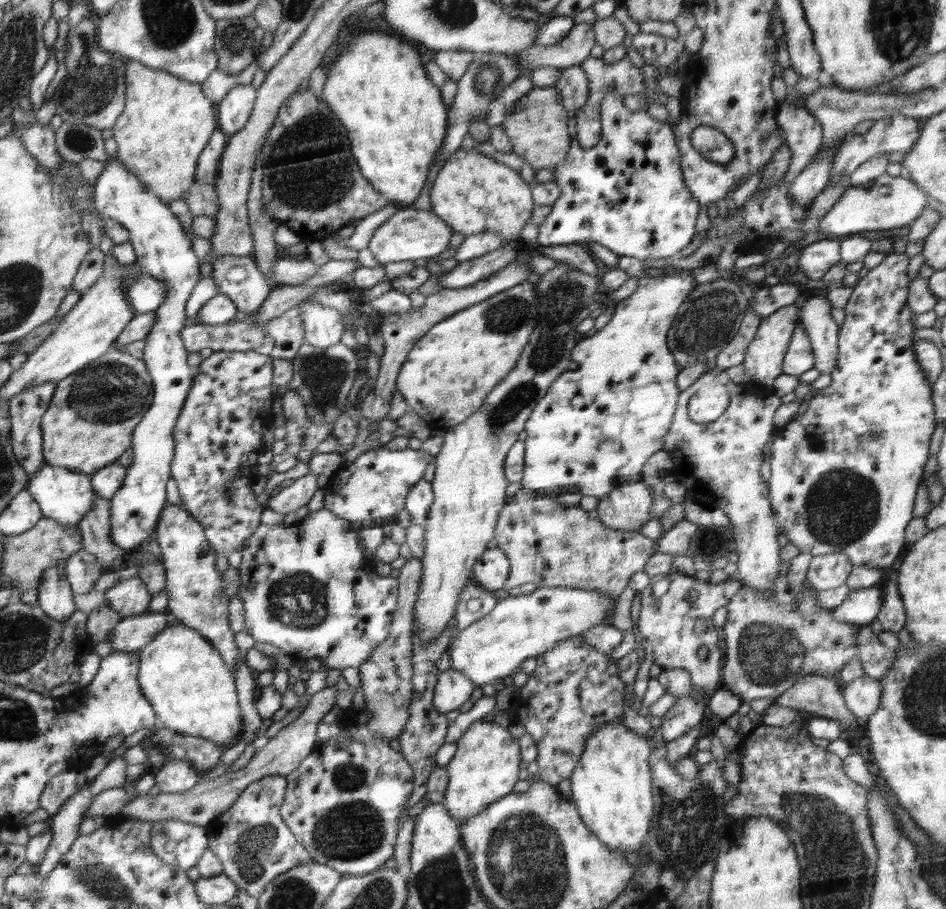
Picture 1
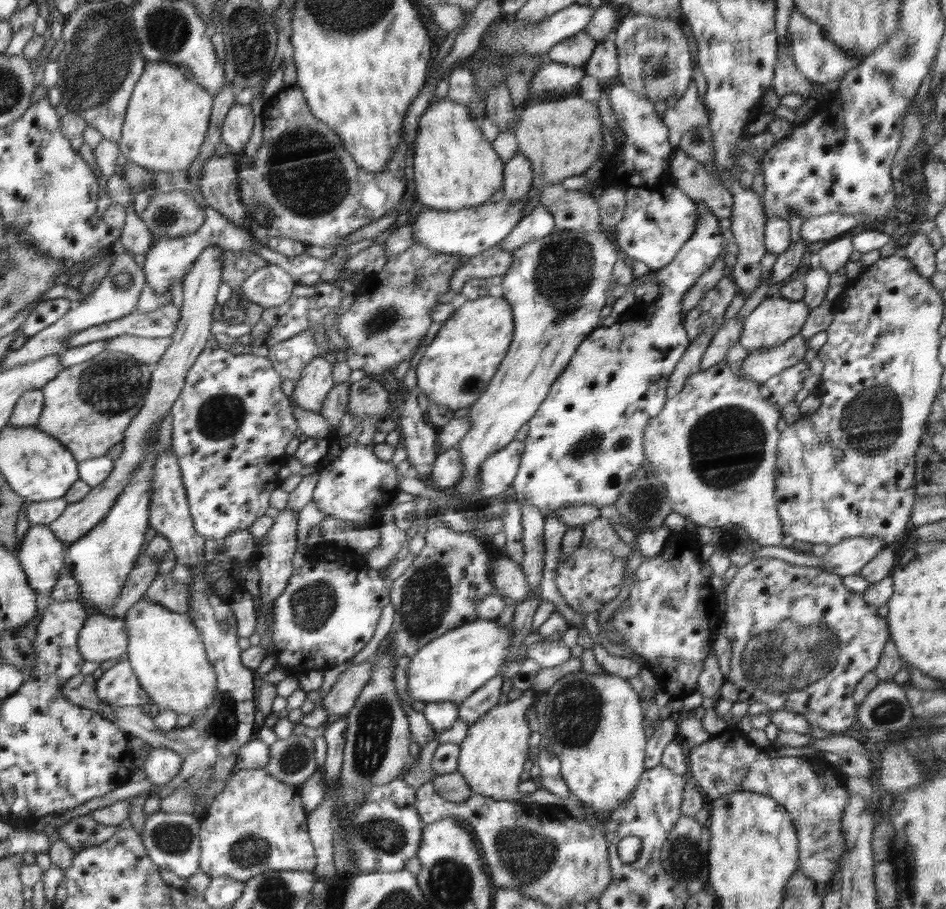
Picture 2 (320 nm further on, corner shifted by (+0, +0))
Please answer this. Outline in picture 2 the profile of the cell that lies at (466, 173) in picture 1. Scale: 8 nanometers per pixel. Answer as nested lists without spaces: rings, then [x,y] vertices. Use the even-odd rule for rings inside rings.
[[[448,98],[432,102],[418,120],[415,147],[414,197],[425,207],[439,211],[475,207],[486,203],[503,186],[505,164],[485,139],[466,105]]]

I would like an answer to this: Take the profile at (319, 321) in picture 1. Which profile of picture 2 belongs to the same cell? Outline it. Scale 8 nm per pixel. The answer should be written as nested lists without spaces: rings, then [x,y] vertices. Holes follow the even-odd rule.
[[[316,356],[302,371],[301,377],[290,384],[294,404],[307,412],[320,412],[326,396],[336,384],[333,365],[324,357]]]

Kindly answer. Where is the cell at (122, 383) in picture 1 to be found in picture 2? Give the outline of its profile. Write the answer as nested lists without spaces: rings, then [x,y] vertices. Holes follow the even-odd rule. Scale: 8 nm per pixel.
[[[102,351],[85,363],[62,369],[56,378],[41,388],[45,407],[36,426],[55,436],[79,462],[104,456],[114,444],[123,442],[129,424],[144,404],[154,369],[155,363],[146,364],[129,354],[110,351]]]

